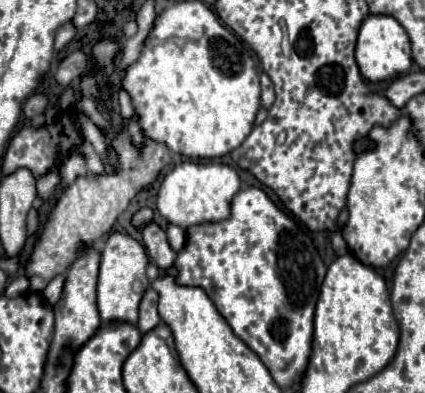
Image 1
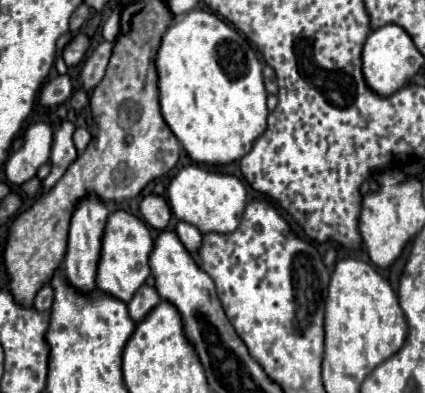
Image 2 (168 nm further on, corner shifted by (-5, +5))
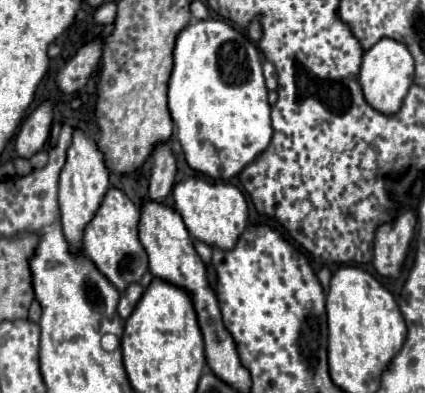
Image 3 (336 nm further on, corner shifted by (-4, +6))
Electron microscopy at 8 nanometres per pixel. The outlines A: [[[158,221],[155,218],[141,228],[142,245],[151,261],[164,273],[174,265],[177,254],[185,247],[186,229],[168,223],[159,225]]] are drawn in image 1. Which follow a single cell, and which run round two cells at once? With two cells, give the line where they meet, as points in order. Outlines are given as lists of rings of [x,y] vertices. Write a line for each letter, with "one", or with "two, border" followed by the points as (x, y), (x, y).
A: two, border (165, 225), (164, 229), (168, 244), (177, 253)

